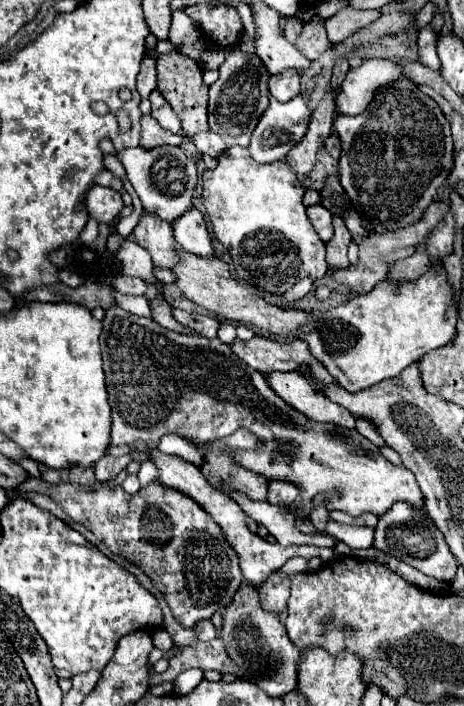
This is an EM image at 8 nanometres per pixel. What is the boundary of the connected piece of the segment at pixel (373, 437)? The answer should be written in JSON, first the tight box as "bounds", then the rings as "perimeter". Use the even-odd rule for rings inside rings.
{"bounds":[356,416,384,446],"perimeter":[[[358,416],[358,420],[356,420],[356,430],[362,434],[362,436],[366,436],[372,444],[376,444],[376,446],[382,446],[384,442],[382,442],[382,436],[378,436],[378,430],[374,428],[374,424],[370,424],[370,420],[362,420],[360,416]]]}

